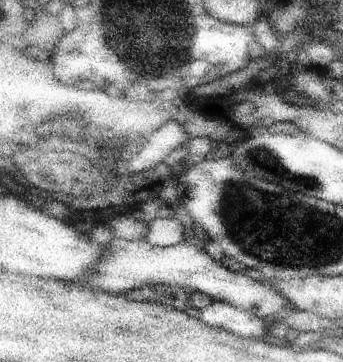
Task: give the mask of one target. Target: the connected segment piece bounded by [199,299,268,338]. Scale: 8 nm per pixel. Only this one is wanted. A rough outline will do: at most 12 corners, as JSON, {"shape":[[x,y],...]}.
{"shape":[[224,299],[199,318],[238,336],[266,336],[266,319]]}

